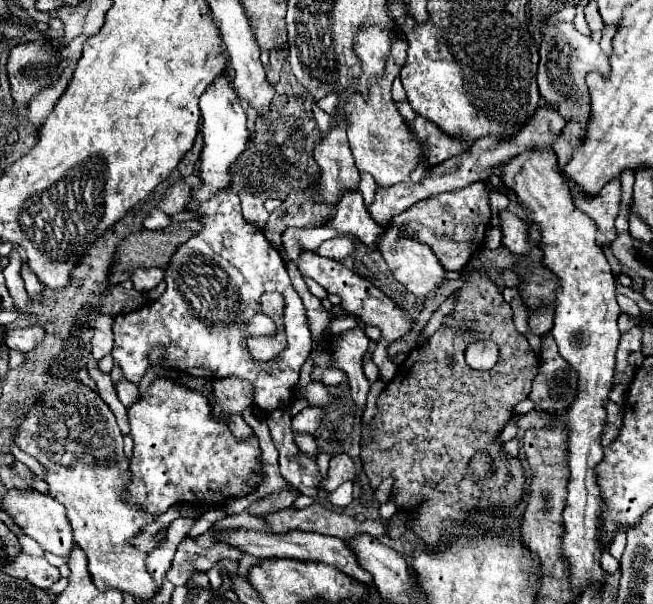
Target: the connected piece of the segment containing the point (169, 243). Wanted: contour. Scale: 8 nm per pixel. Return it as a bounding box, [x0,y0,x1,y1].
[111,221,201,283]

